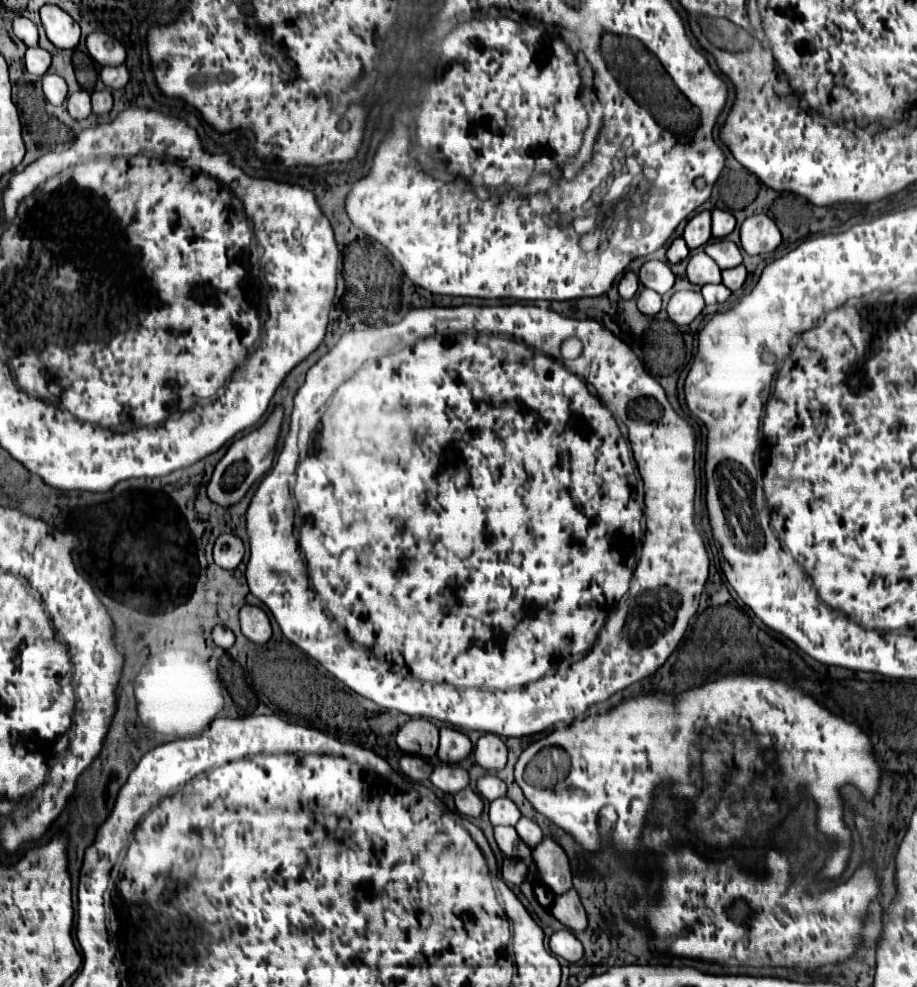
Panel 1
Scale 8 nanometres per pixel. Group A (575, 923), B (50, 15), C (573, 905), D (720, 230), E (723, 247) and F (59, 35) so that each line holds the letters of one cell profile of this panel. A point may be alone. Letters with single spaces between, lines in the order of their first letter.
A C
B F
D
E

